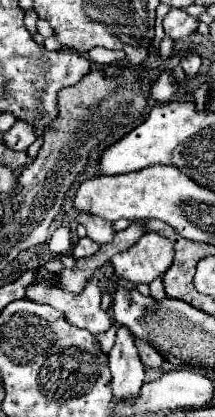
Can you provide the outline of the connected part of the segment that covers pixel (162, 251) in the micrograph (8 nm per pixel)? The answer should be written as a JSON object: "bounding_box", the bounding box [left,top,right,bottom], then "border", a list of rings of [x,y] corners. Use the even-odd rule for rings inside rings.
{"bounding_box":[112,233,174,283],"border":[[[144,233],[130,249],[112,257],[114,273],[120,279],[136,283],[152,283],[172,265],[174,247],[160,233]]]}

